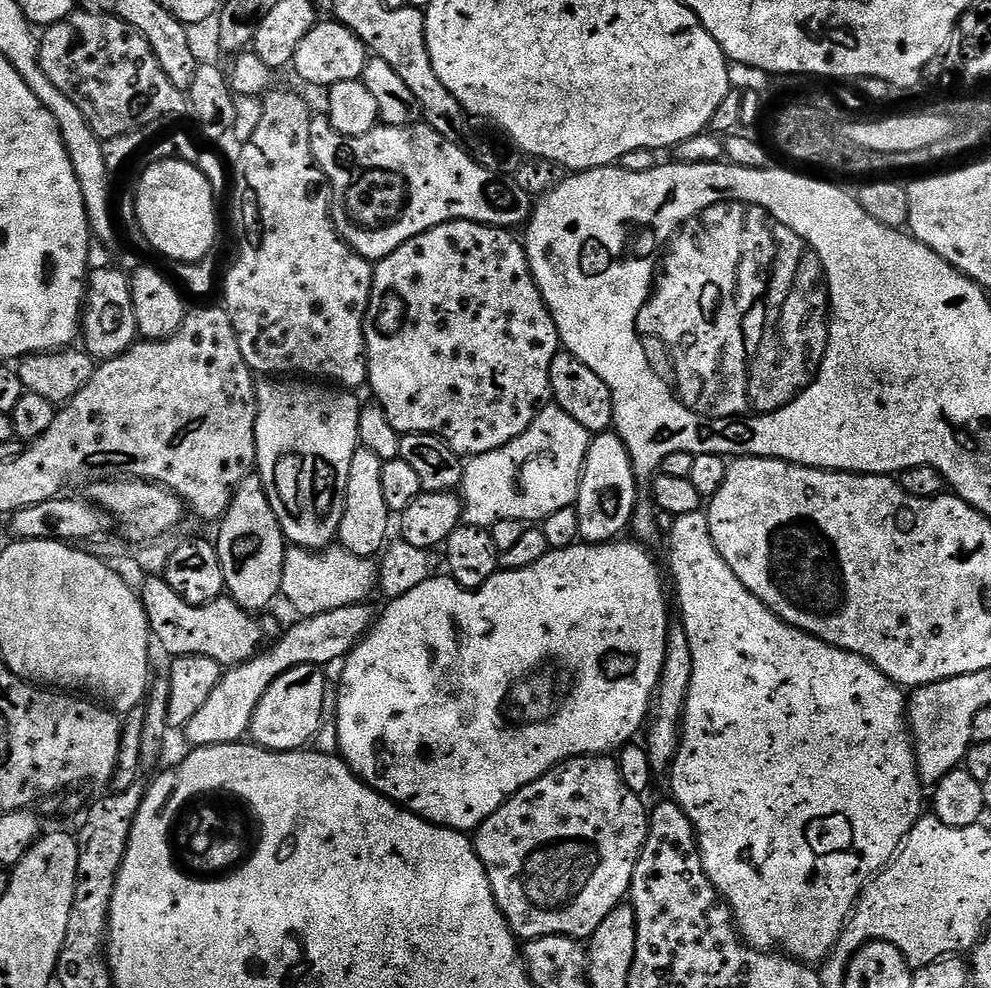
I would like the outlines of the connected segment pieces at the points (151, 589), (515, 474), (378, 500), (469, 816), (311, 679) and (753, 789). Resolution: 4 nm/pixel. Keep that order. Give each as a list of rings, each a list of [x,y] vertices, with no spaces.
[[[150,576],[143,581],[144,589],[139,589],[140,601],[148,615],[151,635],[175,658],[186,654],[202,654],[202,658],[214,658],[225,669],[245,664],[261,651],[260,624],[253,613],[238,606],[231,598],[221,598],[206,606],[190,606],[174,590],[170,590],[163,578]]]
[[[549,403],[518,438],[498,450],[471,457],[464,466],[463,483],[472,484],[474,503],[488,504],[489,525],[506,518],[543,522],[550,514],[575,505],[589,439],[590,433],[578,426],[566,410]]]
[[[357,448],[350,464],[349,485],[346,486],[345,509],[338,535],[339,547],[350,550],[350,554],[358,554],[376,558],[383,553],[389,543],[388,519],[390,513],[386,506],[386,497],[382,491],[382,466],[384,461],[365,448]]]
[[[577,542],[577,544],[575,544],[575,545],[574,545],[574,546],[570,546],[570,547],[569,547],[569,548],[553,548],[553,549],[551,549],[551,550],[550,550],[550,551],[549,551],[549,552],[548,552],[548,553],[547,553],[547,554],[546,554],[546,558],[542,558],[542,562],[534,562],[534,566],[526,566],[526,570],[514,570],[514,571],[513,571],[513,572],[505,572],[505,571],[503,571],[503,570],[500,570],[500,571],[497,571],[497,573],[496,573],[496,575],[494,575],[494,576],[491,576],[491,577],[490,577],[490,579],[488,579],[488,580],[487,580],[487,582],[485,582],[485,583],[484,583],[484,584],[483,584],[483,585],[482,585],[482,586],[481,586],[481,587],[480,587],[480,588],[473,588],[473,589],[471,589],[471,588],[463,588],[463,586],[462,586],[462,585],[460,585],[460,584],[458,584],[458,583],[456,583],[456,581],[455,581],[455,580],[453,580],[453,579],[451,579],[451,578],[449,578],[449,577],[448,577],[448,576],[447,576],[447,575],[444,575],[444,576],[445,576],[445,577],[444,577],[444,576],[436,576],[436,575],[433,575],[433,576],[432,576],[432,577],[431,577],[431,578],[430,578],[430,579],[428,579],[428,580],[427,580],[427,581],[426,581],[426,582],[422,582],[422,586],[414,586],[414,590],[410,590],[410,594],[402,594],[402,595],[401,595],[401,596],[397,596],[397,597],[395,597],[395,598],[392,598],[392,599],[389,599],[389,600],[388,600],[388,601],[387,601],[387,603],[388,603],[388,605],[386,605],[386,606],[385,606],[385,608],[384,608],[384,613],[382,613],[382,614],[381,614],[381,616],[380,616],[380,613],[379,613],[379,616],[378,616],[378,619],[377,619],[377,620],[376,620],[376,621],[375,621],[375,623],[373,623],[373,625],[372,625],[372,627],[371,627],[371,628],[369,628],[369,630],[368,630],[368,632],[367,632],[367,634],[365,634],[365,635],[364,635],[364,636],[363,636],[363,637],[362,637],[362,639],[361,639],[361,640],[360,640],[360,641],[358,641],[358,642],[357,642],[357,644],[355,644],[355,645],[354,645],[354,646],[353,646],[353,647],[352,647],[352,651],[351,651],[351,652],[349,652],[349,653],[348,653],[348,655],[347,655],[347,656],[345,656],[345,657],[344,657],[344,659],[343,659],[343,661],[342,661],[342,667],[344,667],[344,669],[342,669],[342,670],[341,670],[341,672],[340,672],[340,689],[338,689],[338,690],[337,690],[337,692],[336,692],[336,689],[335,689],[335,692],[334,692],[334,700],[335,700],[335,696],[336,696],[336,740],[337,740],[337,742],[338,742],[338,743],[340,743],[340,749],[338,749],[338,752],[339,752],[339,755],[340,755],[340,756],[341,756],[341,757],[342,757],[342,758],[343,758],[343,759],[344,759],[344,760],[345,760],[345,762],[346,762],[346,763],[347,763],[347,764],[349,764],[349,766],[351,766],[351,767],[352,767],[352,772],[353,772],[353,774],[355,774],[355,776],[357,776],[357,778],[358,778],[358,779],[359,779],[359,780],[361,780],[361,782],[362,782],[362,783],[363,783],[363,784],[369,784],[369,785],[370,785],[370,787],[372,787],[372,789],[373,789],[373,790],[375,790],[375,791],[376,791],[376,792],[381,792],[381,794],[383,794],[383,796],[385,796],[385,798],[386,798],[386,799],[388,799],[388,800],[393,800],[393,801],[394,801],[394,802],[395,802],[395,803],[396,803],[396,804],[399,804],[399,805],[401,805],[401,806],[406,806],[406,807],[407,807],[407,809],[408,809],[408,811],[409,811],[409,812],[413,812],[413,813],[414,813],[414,814],[415,814],[415,815],[416,815],[416,816],[421,816],[421,818],[423,818],[423,820],[426,820],[426,821],[428,821],[428,823],[430,823],[430,824],[439,824],[439,825],[440,825],[440,827],[441,827],[441,828],[453,828],[453,829],[454,829],[454,831],[456,831],[456,832],[463,832],[463,833],[465,833],[465,834],[472,834],[472,833],[475,833],[475,831],[476,831],[476,829],[477,829],[477,828],[479,828],[479,826],[480,826],[480,824],[481,824],[481,823],[482,823],[482,822],[486,822],[486,818],[490,818],[490,814],[494,814],[494,810],[498,810],[498,809],[499,809],[499,808],[500,808],[500,807],[501,807],[501,806],[502,806],[502,805],[504,805],[504,803],[506,803],[506,801],[507,801],[507,800],[508,800],[508,799],[509,799],[509,798],[510,798],[510,797],[512,797],[512,796],[513,796],[513,795],[514,795],[514,793],[516,793],[516,792],[517,792],[517,791],[518,791],[518,790],[519,790],[519,789],[520,789],[520,788],[521,788],[521,787],[522,787],[522,786],[526,786],[526,785],[527,785],[527,784],[529,784],[529,783],[530,783],[530,782],[534,782],[534,781],[535,781],[535,780],[537,780],[537,779],[538,779],[538,778],[542,778],[542,774],[546,774],[546,773],[547,773],[547,772],[548,772],[548,771],[550,771],[550,769],[552,769],[552,767],[554,767],[554,766],[555,766],[555,765],[556,765],[556,764],[560,764],[560,763],[561,763],[561,762],[562,762],[562,761],[563,761],[563,760],[573,760],[573,759],[574,759],[574,758],[575,758],[575,757],[576,757],[576,756],[603,756],[603,755],[605,755],[605,754],[612,754],[612,753],[615,753],[615,752],[616,752],[616,751],[617,751],[617,750],[619,750],[619,749],[621,749],[621,748],[623,748],[623,747],[624,747],[624,745],[626,745],[626,744],[630,744],[630,743],[633,743],[633,741],[635,741],[635,740],[636,740],[636,739],[637,739],[637,737],[639,737],[639,736],[636,736],[636,735],[638,735],[638,734],[639,734],[639,732],[640,732],[640,735],[641,735],[641,732],[642,732],[642,729],[643,729],[643,728],[644,728],[644,727],[645,727],[645,724],[646,724],[646,721],[647,721],[647,720],[648,720],[648,719],[649,719],[649,716],[650,716],[650,709],[651,709],[651,707],[652,707],[652,705],[653,705],[653,703],[654,703],[654,697],[655,697],[655,694],[656,694],[656,688],[657,688],[657,687],[658,687],[658,685],[659,685],[659,684],[660,684],[660,675],[661,675],[661,674],[662,674],[662,666],[663,666],[663,665],[664,665],[664,659],[665,659],[665,658],[666,658],[666,642],[667,642],[667,641],[668,641],[668,630],[669,630],[669,627],[670,627],[670,621],[668,621],[668,600],[669,600],[669,604],[670,604],[670,596],[669,596],[669,593],[668,593],[668,596],[667,596],[667,594],[666,594],[666,593],[664,593],[664,580],[663,580],[663,578],[662,578],[662,577],[660,577],[660,568],[659,568],[659,566],[658,566],[658,565],[656,565],[656,564],[655,564],[655,562],[654,562],[654,561],[652,561],[652,556],[651,556],[651,554],[650,554],[650,553],[648,553],[648,552],[647,552],[647,550],[646,550],[646,549],[644,549],[644,548],[647,548],[647,547],[645,547],[645,545],[644,545],[644,544],[643,544],[643,543],[640,543],[640,542],[631,542],[631,543],[632,543],[632,544],[620,544],[620,543],[621,543],[621,542],[611,542],[611,543],[605,543],[605,544],[585,544],[585,543],[583,543],[583,542]]]
[[[314,664],[294,666],[281,674],[266,694],[262,694],[250,729],[251,739],[259,747],[269,752],[299,752],[311,745],[308,743],[319,734],[320,723],[324,720],[324,699],[330,696],[324,672],[323,667]]]
[[[707,511],[675,517],[673,528],[666,533],[666,540],[668,564],[672,567],[672,580],[676,583],[674,600],[680,603],[679,623],[686,630],[690,658],[694,662],[690,690],[684,703],[680,748],[676,751],[670,769],[671,799],[690,818],[692,829],[696,832],[696,842],[700,845],[702,866],[716,891],[732,909],[736,927],[740,929],[740,935],[745,941],[751,947],[761,950],[779,950],[783,955],[799,960],[801,964],[819,965],[836,947],[864,885],[895,858],[901,844],[920,821],[926,808],[926,788],[916,765],[916,745],[908,723],[905,689],[886,678],[886,674],[882,674],[882,670],[875,668],[866,658],[830,646],[782,622],[778,614],[771,612],[760,599],[750,594],[750,590],[738,582],[738,574],[734,574],[734,570],[726,566],[722,554],[718,554],[718,546],[714,546],[714,538],[710,538]]]

